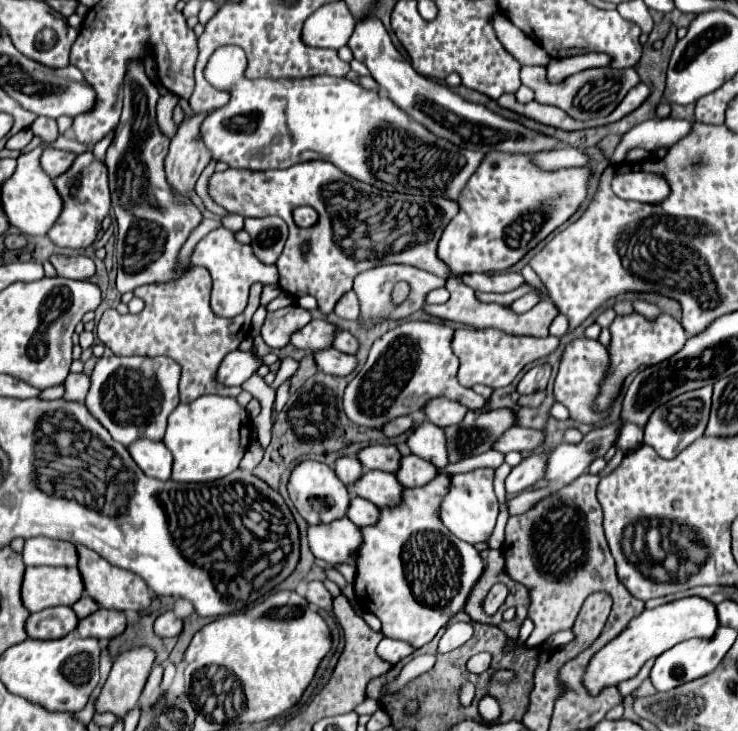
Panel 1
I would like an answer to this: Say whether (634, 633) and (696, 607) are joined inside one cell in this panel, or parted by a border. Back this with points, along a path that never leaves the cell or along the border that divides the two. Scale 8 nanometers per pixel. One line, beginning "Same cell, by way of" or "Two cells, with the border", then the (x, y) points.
Same cell, by way of (668, 629)

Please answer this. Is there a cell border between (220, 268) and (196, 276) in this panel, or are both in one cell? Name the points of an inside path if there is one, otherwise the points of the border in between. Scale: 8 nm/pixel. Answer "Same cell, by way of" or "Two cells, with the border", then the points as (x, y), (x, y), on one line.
Two cells, with the border (190, 265), (199, 265), (205, 267), (211, 273), (212, 291), (210, 297), (210, 306), (213, 312), (215, 312)

